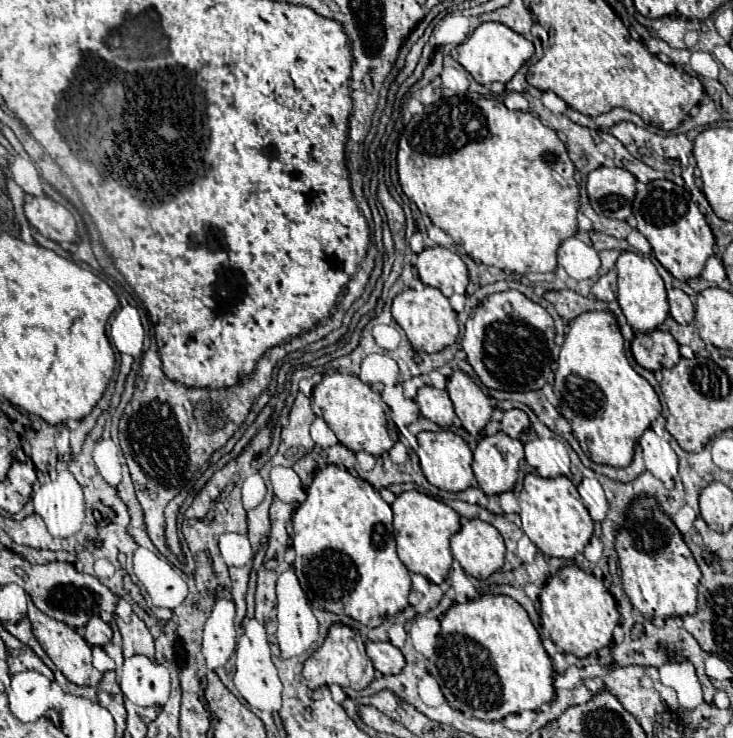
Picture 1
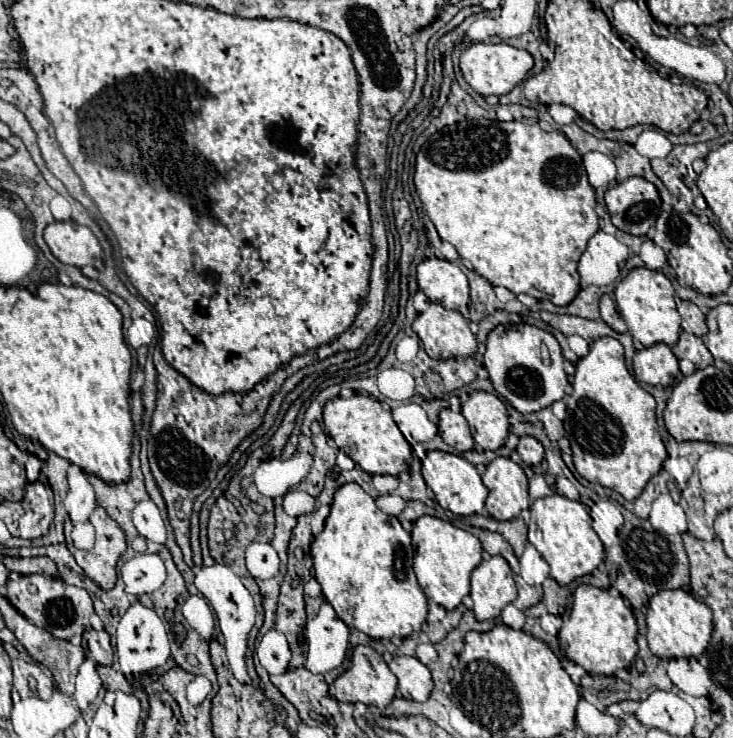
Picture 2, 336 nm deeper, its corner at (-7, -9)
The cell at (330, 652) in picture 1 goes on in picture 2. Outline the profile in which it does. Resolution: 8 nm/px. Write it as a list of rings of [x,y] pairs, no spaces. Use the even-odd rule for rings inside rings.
[[[353,648],[351,666],[329,686],[329,694],[339,702],[361,702],[367,706],[385,708],[395,696],[397,680],[389,672],[375,672],[365,654]]]

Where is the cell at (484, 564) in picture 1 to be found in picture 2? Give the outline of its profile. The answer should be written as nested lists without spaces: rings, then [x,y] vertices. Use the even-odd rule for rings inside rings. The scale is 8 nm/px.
[[[491,556],[471,572],[471,598],[477,620],[497,618],[515,596],[517,586],[503,556]]]

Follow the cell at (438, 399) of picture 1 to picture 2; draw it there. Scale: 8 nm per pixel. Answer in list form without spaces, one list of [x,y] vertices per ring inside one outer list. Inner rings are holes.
[[[443,408],[439,412],[439,436],[453,446],[457,452],[467,452],[473,448],[473,438],[469,432],[469,424],[461,412],[453,412]]]

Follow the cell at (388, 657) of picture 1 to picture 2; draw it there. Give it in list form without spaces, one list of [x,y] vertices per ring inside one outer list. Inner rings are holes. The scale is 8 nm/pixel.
[[[395,656],[389,662],[389,668],[399,680],[397,688],[403,694],[403,698],[409,698],[415,702],[425,702],[429,698],[433,688],[431,672],[415,656]]]

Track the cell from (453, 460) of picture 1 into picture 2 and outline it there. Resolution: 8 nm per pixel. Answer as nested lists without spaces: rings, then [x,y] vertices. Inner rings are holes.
[[[431,450],[431,452],[427,452],[427,456],[423,460],[421,472],[423,472],[425,484],[433,490],[441,508],[451,510],[453,514],[461,514],[461,516],[483,512],[485,498],[487,498],[487,488],[483,486],[477,468],[469,460],[465,460],[463,456]]]

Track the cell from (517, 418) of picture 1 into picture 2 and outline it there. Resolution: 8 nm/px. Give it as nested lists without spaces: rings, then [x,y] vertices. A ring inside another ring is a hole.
[[[521,436],[519,446],[517,446],[517,454],[521,456],[521,460],[527,466],[537,466],[543,460],[543,446],[533,436]]]

